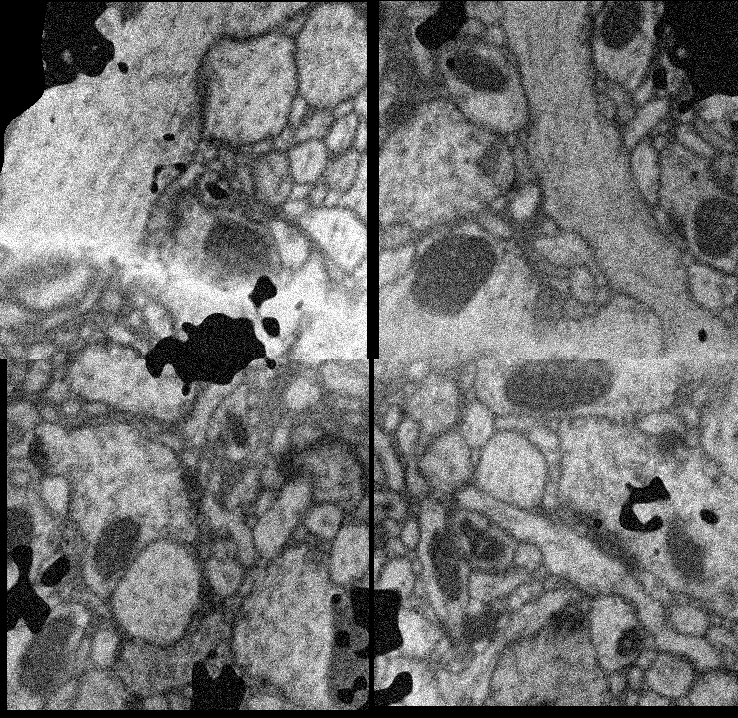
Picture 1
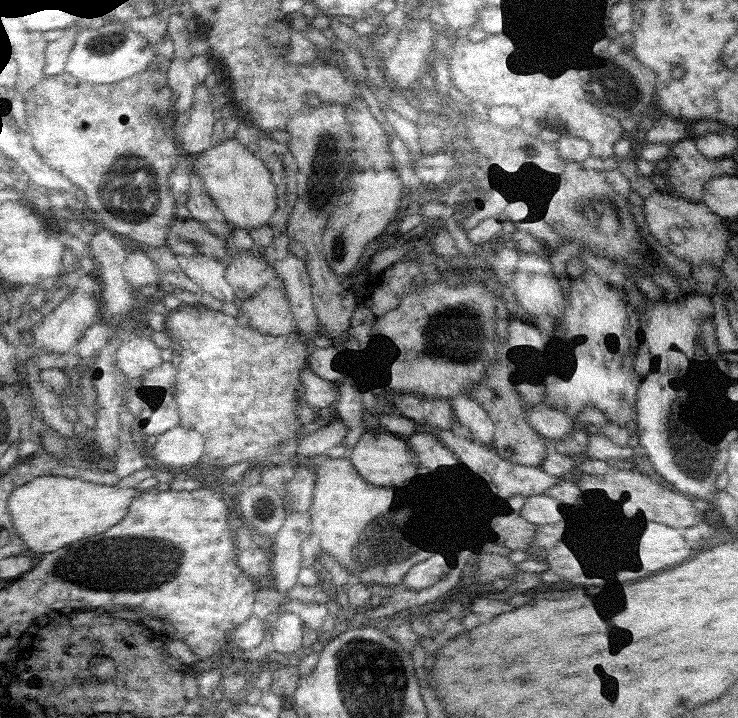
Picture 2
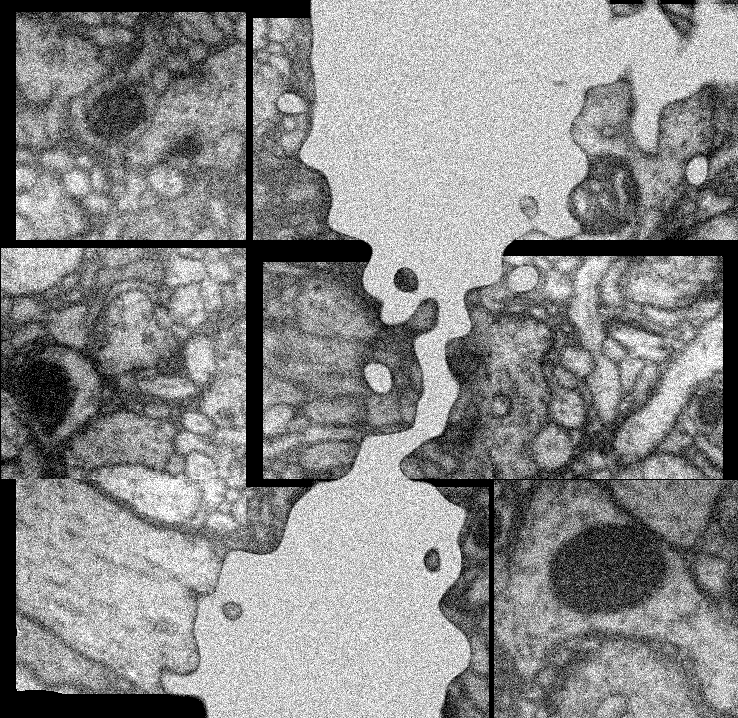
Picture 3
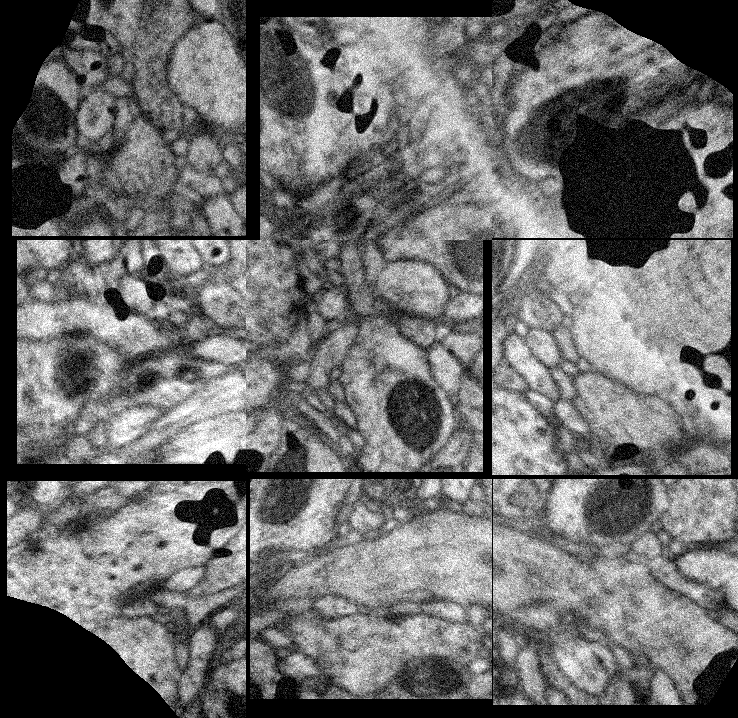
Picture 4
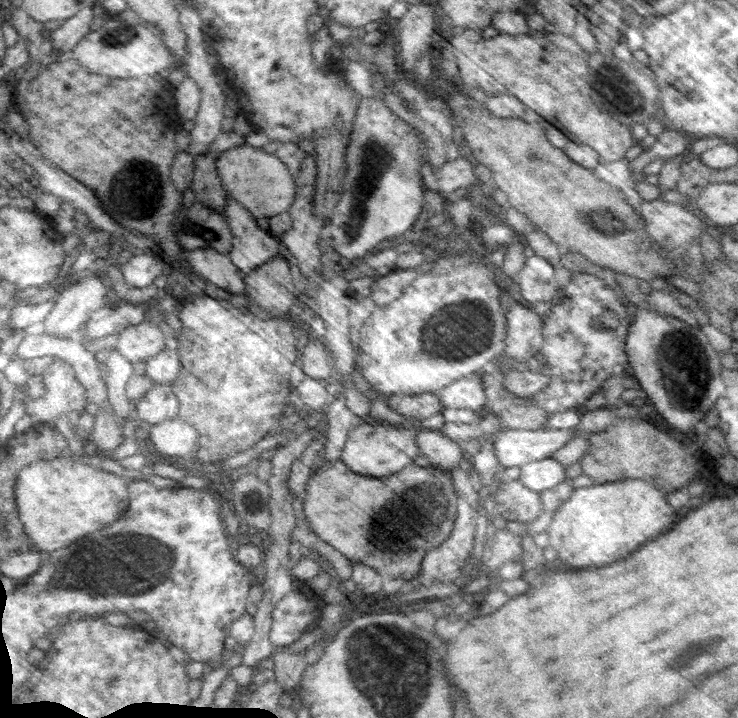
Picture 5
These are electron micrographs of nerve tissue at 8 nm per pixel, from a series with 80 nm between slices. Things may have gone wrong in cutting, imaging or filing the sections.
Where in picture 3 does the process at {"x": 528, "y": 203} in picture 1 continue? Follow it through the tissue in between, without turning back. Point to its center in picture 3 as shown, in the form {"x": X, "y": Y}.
{"x": 185, "y": 307}

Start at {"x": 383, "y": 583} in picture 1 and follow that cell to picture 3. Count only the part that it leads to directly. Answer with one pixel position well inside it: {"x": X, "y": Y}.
{"x": 557, "y": 287}

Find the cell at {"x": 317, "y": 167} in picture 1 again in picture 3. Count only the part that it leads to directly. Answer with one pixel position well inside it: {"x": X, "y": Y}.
{"x": 201, "y": 469}

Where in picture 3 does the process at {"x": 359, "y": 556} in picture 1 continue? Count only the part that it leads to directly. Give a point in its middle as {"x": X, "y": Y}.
{"x": 581, "y": 363}

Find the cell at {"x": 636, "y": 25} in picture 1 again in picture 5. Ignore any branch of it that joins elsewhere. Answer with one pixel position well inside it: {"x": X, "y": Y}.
{"x": 726, "y": 203}

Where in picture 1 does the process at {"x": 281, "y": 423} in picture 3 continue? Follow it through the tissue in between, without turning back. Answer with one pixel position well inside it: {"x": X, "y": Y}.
{"x": 390, "y": 263}

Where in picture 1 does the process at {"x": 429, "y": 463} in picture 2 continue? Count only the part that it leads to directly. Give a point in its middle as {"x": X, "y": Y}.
{"x": 294, "y": 246}

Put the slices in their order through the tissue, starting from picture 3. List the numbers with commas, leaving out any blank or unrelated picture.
3, 2, 5, 4, 1

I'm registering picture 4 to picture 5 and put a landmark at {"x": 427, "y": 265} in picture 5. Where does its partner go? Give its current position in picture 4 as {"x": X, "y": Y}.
{"x": 368, "y": 446}

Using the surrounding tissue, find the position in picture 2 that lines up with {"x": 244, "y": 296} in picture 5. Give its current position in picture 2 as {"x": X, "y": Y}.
{"x": 244, "y": 312}

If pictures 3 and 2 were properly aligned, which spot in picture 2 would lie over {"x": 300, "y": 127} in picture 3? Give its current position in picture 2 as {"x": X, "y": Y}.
{"x": 424, "y": 107}

